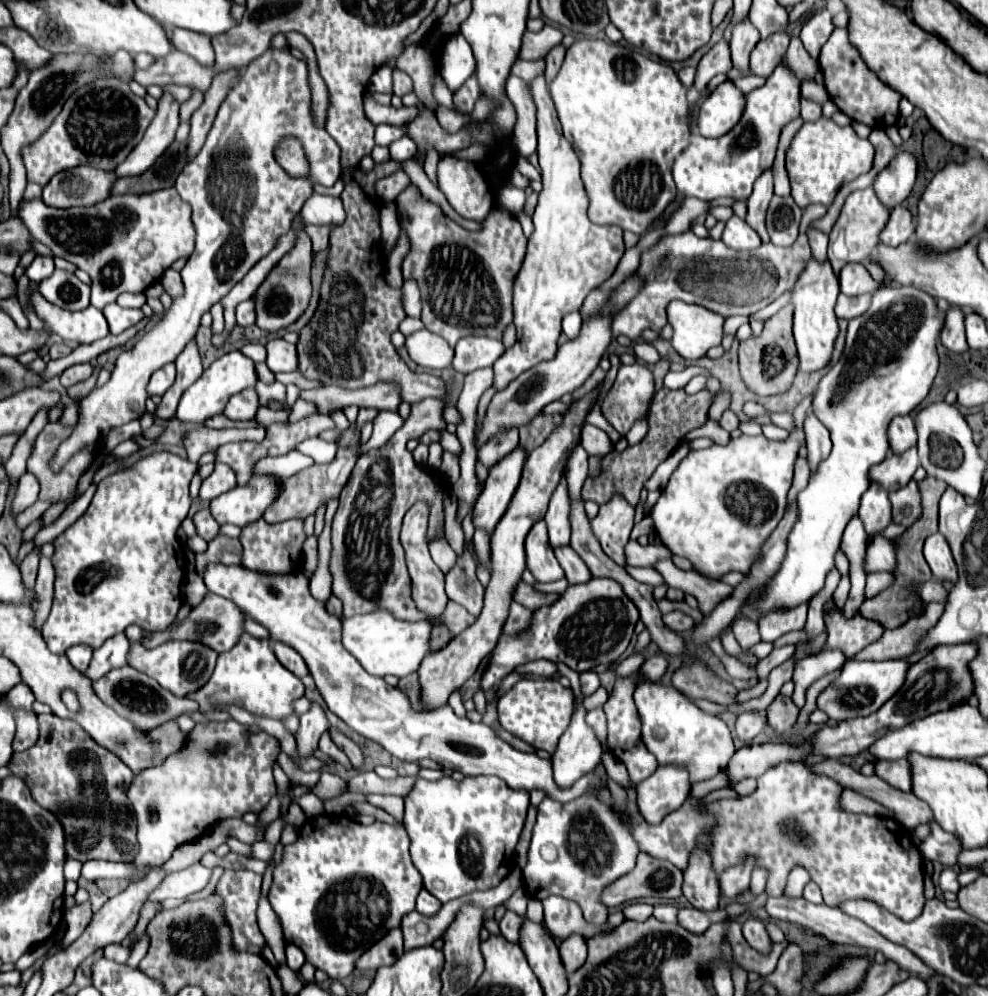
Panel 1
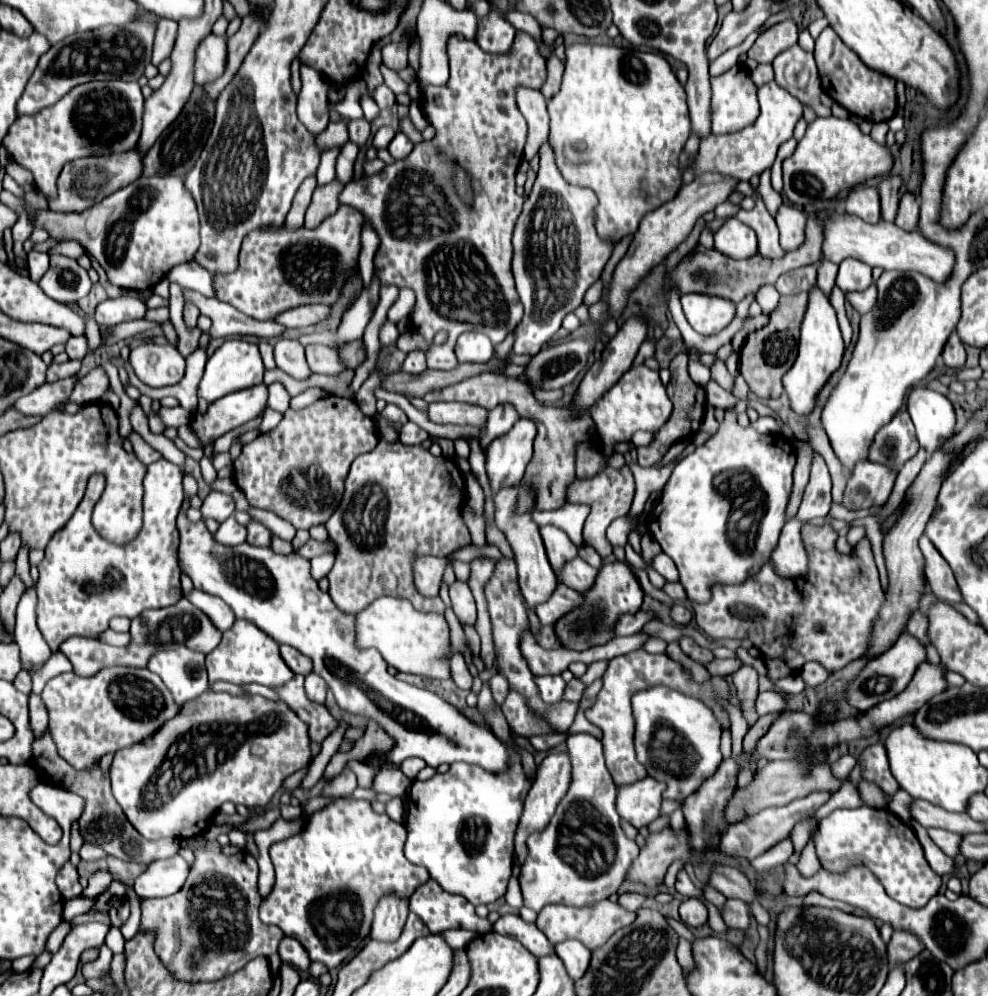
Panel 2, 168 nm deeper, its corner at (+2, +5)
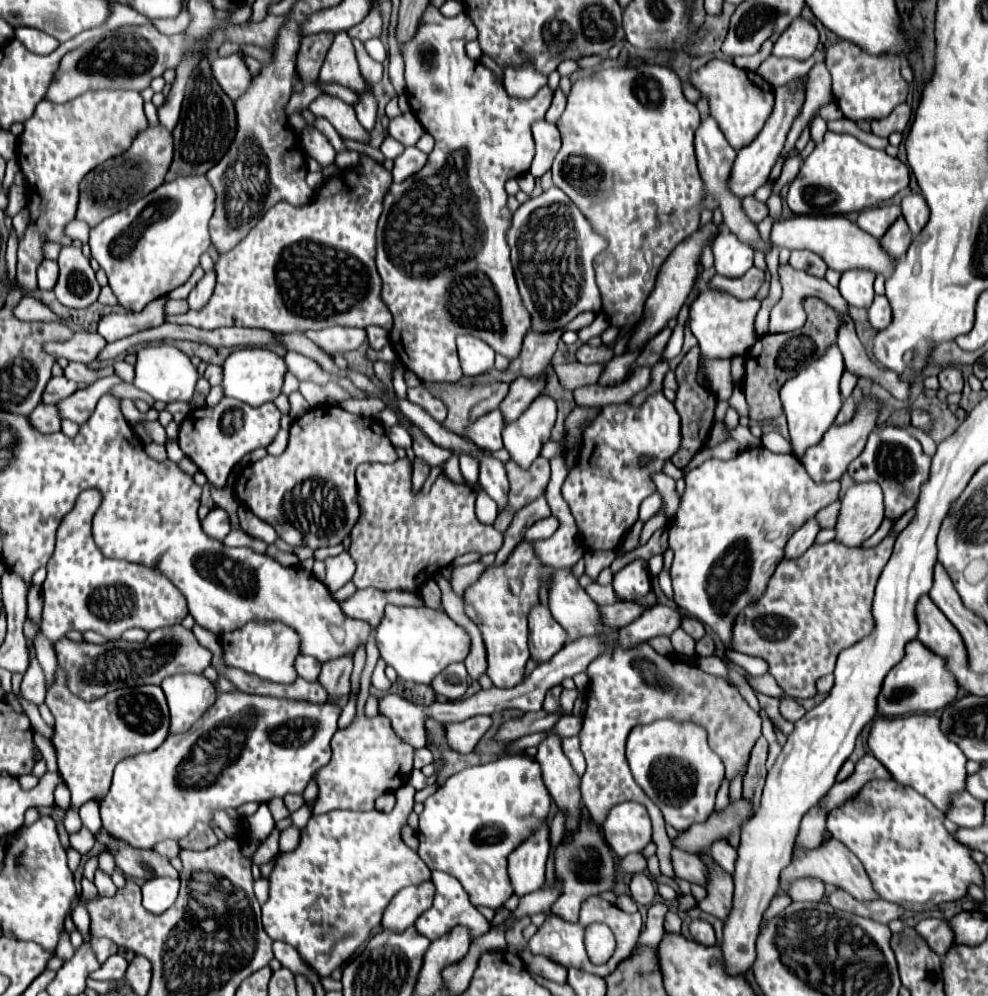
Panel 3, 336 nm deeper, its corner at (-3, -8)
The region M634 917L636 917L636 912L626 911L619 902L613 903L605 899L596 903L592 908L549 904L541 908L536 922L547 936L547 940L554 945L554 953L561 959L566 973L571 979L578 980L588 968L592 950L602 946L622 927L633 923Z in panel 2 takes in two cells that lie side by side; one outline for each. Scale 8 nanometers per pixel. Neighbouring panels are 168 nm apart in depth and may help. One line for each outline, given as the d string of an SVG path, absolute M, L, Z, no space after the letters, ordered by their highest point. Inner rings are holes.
M609 899L596 903L592 908L573 908L571 906L549 904L542 907L536 919L538 927L543 930L547 940L554 945L566 940L583 942L587 949L595 950L602 946L622 927L630 925L636 917L636 912L626 911L619 902L612 902Z
M566 940L555 944L554 953L561 959L569 977L578 980L588 968L592 950L587 949L581 941Z

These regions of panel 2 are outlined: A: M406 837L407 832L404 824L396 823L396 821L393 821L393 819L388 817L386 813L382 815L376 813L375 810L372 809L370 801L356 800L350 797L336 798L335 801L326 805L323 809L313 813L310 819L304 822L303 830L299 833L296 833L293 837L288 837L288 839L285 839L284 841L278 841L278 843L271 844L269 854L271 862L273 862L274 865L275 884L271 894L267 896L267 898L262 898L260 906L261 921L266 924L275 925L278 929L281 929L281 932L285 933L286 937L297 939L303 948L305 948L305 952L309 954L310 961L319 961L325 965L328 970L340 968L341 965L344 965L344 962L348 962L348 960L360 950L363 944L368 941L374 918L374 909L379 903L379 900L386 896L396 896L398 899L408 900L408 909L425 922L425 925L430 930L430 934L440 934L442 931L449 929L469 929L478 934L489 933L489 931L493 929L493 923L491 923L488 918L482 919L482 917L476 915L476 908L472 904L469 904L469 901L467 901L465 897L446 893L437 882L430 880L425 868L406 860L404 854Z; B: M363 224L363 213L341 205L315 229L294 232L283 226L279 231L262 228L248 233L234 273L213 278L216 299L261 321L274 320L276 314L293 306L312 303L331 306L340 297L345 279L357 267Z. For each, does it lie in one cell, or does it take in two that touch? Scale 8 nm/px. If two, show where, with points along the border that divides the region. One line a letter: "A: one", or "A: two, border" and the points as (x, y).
A: two, border (429, 880), (427, 879), (420, 884), (408, 899)
B: one

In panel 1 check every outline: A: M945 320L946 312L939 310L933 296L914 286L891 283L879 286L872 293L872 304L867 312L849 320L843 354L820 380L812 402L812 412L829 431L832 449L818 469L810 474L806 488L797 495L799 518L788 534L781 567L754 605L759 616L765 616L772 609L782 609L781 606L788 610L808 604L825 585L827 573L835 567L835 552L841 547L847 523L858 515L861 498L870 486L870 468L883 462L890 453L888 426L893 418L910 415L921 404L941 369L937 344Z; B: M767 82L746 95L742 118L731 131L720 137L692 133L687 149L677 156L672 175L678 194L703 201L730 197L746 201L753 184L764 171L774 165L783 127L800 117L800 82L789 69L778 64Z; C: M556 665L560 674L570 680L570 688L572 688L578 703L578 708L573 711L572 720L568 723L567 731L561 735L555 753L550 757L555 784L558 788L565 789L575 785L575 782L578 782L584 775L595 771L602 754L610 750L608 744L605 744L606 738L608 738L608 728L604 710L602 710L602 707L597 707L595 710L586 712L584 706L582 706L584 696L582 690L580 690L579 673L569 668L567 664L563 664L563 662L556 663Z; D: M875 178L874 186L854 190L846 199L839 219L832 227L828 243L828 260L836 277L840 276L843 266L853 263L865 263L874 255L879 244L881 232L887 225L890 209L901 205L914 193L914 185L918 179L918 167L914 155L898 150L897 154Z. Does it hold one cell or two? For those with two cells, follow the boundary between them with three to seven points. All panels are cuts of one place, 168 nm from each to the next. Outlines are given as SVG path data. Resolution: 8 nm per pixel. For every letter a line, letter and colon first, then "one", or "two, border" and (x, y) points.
A: one
B: one
C: two, border (586, 712), (586, 723), (598, 739), (602, 753)
D: two, border (873, 186), (876, 197), (889, 209)

